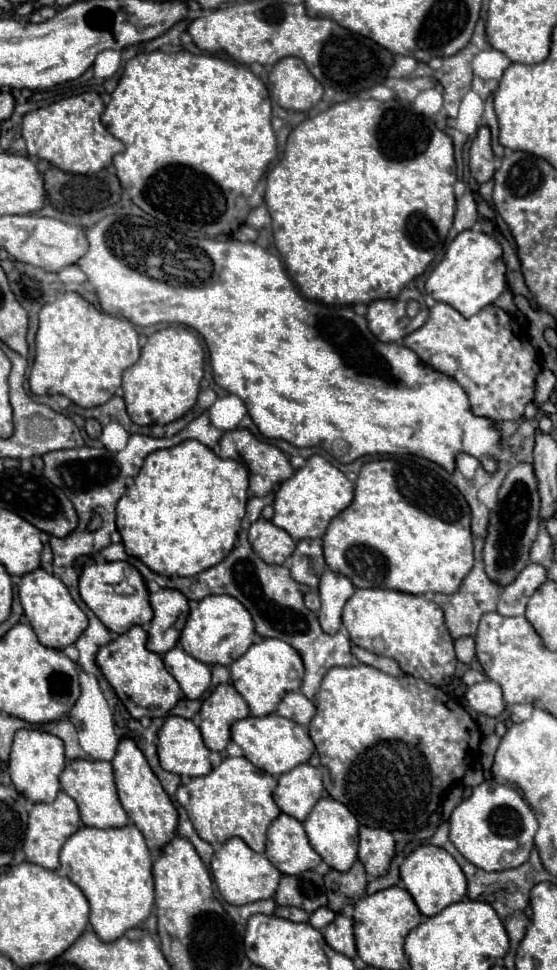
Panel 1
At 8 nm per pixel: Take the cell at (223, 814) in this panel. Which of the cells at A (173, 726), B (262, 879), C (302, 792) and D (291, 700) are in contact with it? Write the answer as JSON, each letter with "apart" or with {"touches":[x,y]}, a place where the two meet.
{"A":{"touches":[202,775]},"B":{"touches":[243,841]},"C":{"touches":[273,798]},"D":"apart"}

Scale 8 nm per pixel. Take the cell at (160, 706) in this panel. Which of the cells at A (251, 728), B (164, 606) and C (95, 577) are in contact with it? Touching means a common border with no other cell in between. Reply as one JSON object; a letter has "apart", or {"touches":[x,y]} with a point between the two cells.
{"A":"apart","B":{"touches":[148,647]},"C":{"touches":[130,627]}}

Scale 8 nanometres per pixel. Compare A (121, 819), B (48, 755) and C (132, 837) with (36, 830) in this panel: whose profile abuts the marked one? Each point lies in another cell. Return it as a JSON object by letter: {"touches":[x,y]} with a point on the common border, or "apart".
{"A":{"touches":[75,803]},"B":{"touches":[45,802]},"C":{"touches":[62,845]}}

